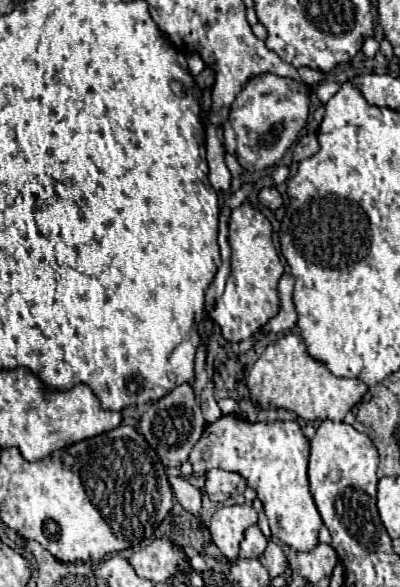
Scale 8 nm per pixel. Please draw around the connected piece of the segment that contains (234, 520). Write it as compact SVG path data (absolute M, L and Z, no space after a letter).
M248 504L224 506L214 512L208 530L216 546L222 550L222 554L232 560L238 556L246 528L254 526L256 522L258 522L258 514L252 506Z

